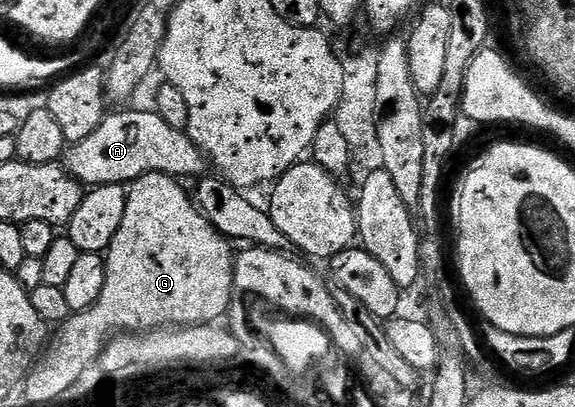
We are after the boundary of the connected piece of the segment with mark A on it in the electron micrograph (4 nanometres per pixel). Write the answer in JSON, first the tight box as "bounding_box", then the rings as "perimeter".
{"bounding_box":[66,108,206,188],"perimeter":[[[124,108],[121,114],[112,114],[112,112],[105,113],[102,124],[98,124],[98,128],[94,128],[94,132],[90,132],[90,136],[86,136],[86,140],[81,142],[71,143],[66,150],[66,169],[81,187],[91,188],[93,186],[119,186],[121,184],[131,184],[137,178],[146,176],[147,174],[168,174],[170,177],[177,180],[185,180],[184,178],[192,178],[192,180],[199,179],[205,173],[204,165],[206,166],[206,159],[204,153],[199,150],[194,144],[194,140],[188,133],[183,130],[175,130],[170,128],[170,124],[166,124],[166,120],[162,120],[162,116],[156,114],[155,109],[148,108],[148,110],[128,110],[132,108]]]}

